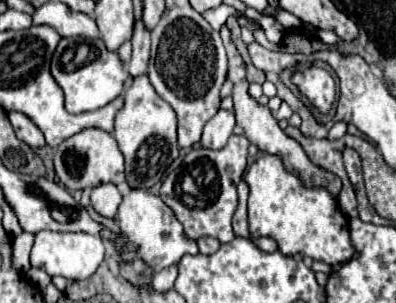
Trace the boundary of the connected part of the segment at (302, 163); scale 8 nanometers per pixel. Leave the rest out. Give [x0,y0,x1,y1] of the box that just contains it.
[221,26,341,200]

